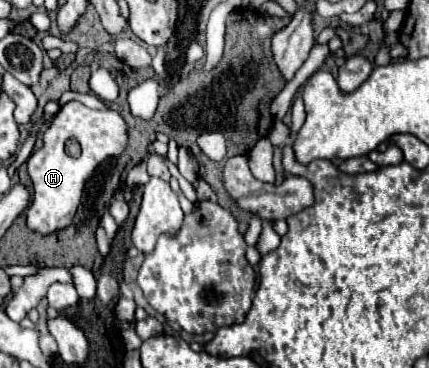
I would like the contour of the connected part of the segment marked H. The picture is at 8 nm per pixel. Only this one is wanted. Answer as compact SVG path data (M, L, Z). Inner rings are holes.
M69 101L57 113L53 125L43 133L45 145L35 151L27 165L33 181L33 201L27 209L27 227L43 235L65 229L79 207L87 179L95 173L101 161L123 153L127 143L125 121L117 111L111 109L89 109L79 101ZM75 139L81 147L79 157L71 157L65 151L65 143Z

